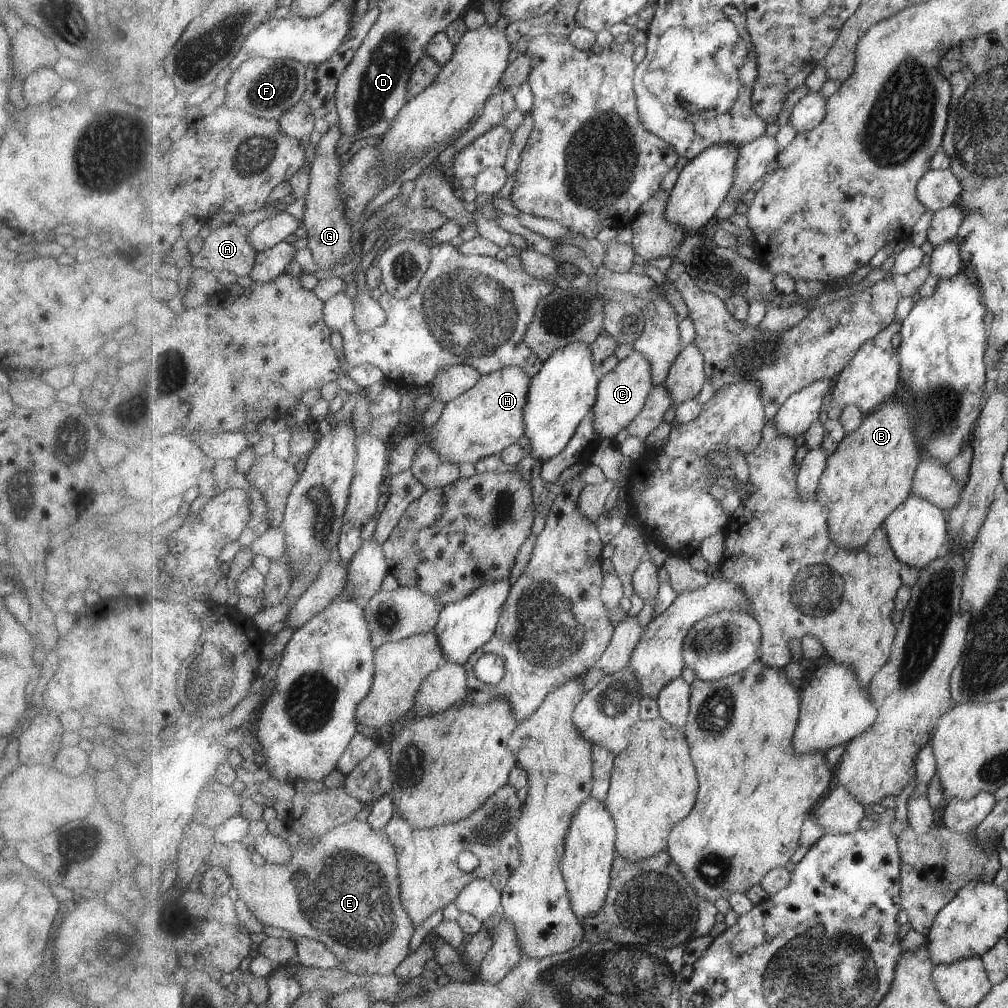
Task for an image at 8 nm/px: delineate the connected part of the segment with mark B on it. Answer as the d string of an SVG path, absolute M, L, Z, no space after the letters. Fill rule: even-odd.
M885 402L879 409L867 415L861 426L847 434L839 448L828 458L820 480L818 496L828 499L828 527L831 538L844 549L857 550L867 546L872 536L888 516L912 495L912 486L917 467L924 457L913 430L913 412L905 410L899 402Z

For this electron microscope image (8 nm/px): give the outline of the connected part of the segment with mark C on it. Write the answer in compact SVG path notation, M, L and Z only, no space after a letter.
M635 351L621 360L611 372L602 375L596 404L592 408L594 427L602 439L614 440L623 428L626 429L637 418L655 388L653 379L650 360Z

